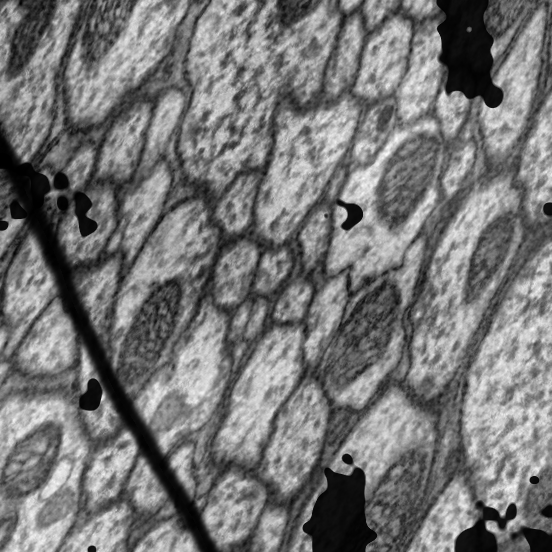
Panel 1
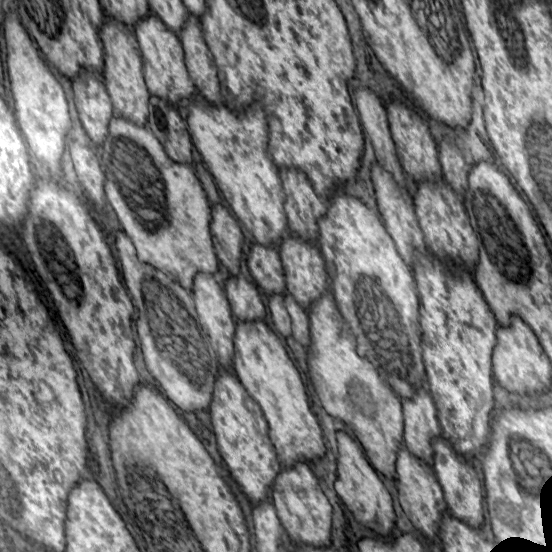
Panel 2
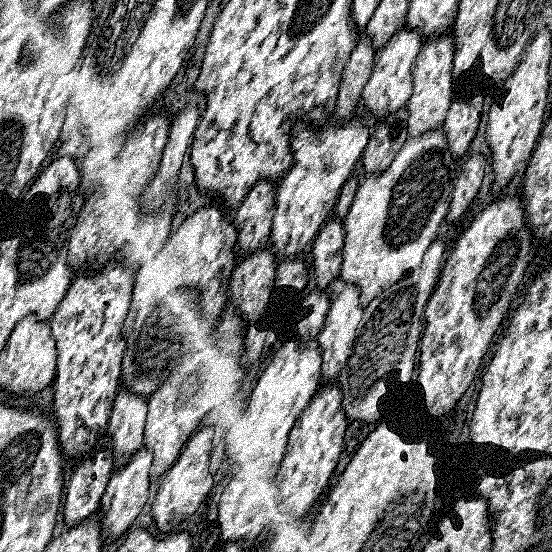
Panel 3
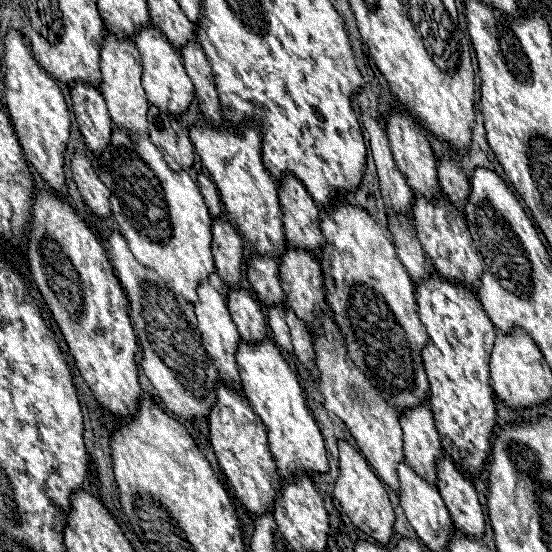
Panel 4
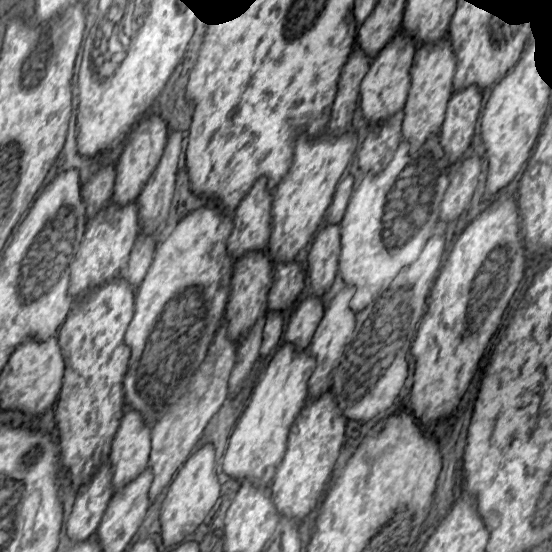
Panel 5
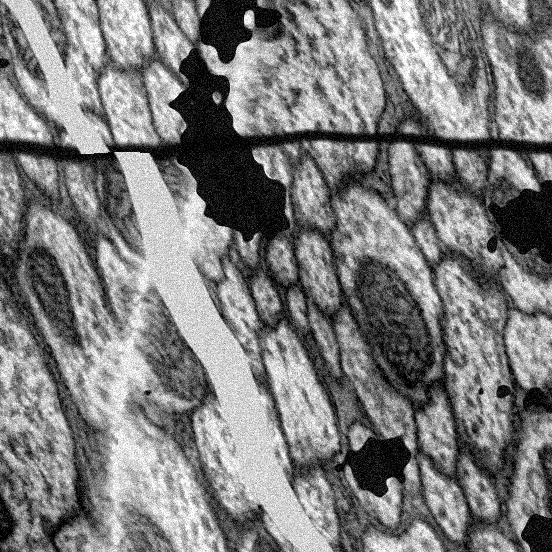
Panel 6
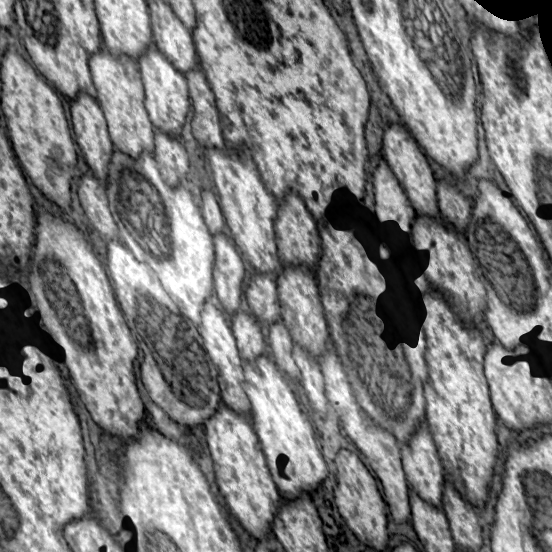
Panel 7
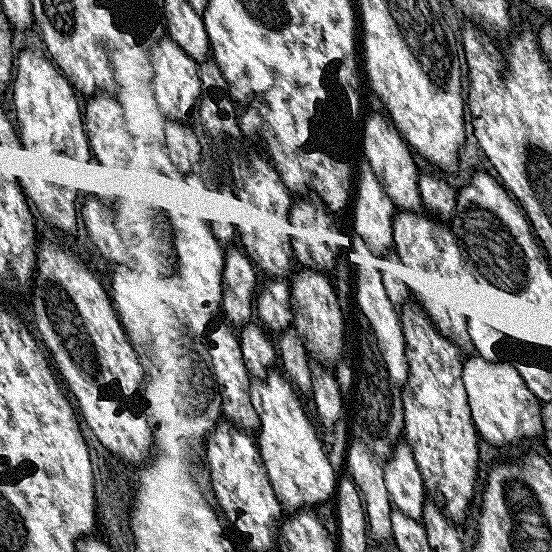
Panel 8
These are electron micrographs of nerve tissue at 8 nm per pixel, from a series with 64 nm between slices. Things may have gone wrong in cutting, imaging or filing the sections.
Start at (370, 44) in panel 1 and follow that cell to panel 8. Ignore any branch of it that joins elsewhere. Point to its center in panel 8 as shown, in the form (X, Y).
(177, 83)

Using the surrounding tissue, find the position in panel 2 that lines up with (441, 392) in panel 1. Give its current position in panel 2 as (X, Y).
(102, 388)

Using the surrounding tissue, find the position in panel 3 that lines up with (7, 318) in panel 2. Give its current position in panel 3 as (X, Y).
(548, 326)

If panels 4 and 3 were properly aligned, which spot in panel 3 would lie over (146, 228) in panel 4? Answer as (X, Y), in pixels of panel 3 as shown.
(409, 236)

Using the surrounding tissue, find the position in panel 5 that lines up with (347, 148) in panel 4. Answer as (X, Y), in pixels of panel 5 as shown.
(204, 148)

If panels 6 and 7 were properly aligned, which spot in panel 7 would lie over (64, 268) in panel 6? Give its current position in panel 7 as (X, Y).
(76, 270)

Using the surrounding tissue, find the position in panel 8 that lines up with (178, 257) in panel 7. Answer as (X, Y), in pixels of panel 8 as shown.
(183, 266)

